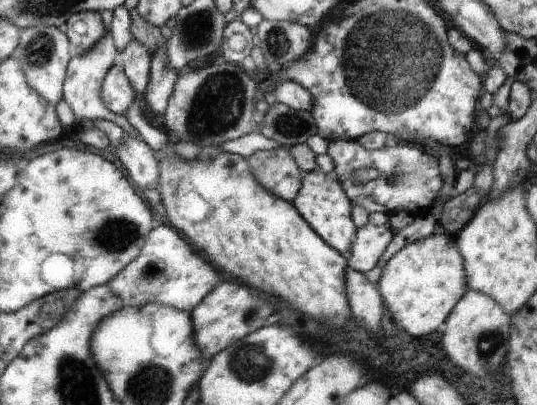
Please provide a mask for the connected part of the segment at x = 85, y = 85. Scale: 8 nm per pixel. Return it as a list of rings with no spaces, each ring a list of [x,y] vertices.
[[[106,34],[106,37],[98,41],[97,45],[90,46],[84,52],[75,51],[73,60],[69,61],[68,75],[65,77],[64,99],[70,104],[78,122],[82,120],[86,120],[86,122],[94,122],[98,119],[108,120],[120,126],[126,135],[137,136],[138,132],[130,126],[125,115],[112,112],[102,100],[102,83],[106,73],[114,65],[116,54],[118,54],[118,48],[116,48],[110,34]]]

